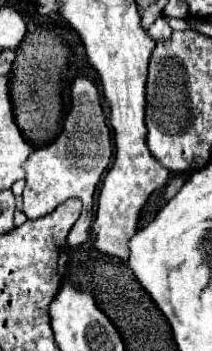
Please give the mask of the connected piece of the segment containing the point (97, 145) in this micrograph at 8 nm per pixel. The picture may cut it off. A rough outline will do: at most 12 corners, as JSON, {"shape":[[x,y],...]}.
{"shape":[[96,86],[70,88],[64,128],[24,162],[24,214],[82,200],[68,247],[90,240],[112,160]]}

